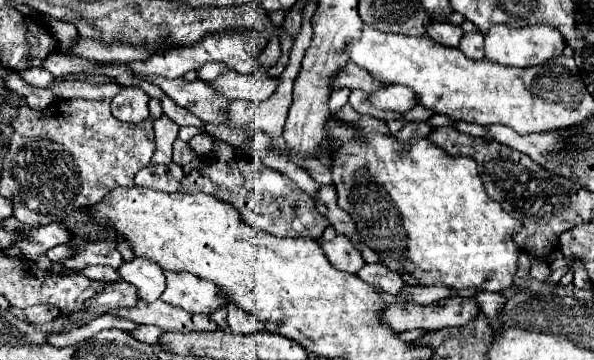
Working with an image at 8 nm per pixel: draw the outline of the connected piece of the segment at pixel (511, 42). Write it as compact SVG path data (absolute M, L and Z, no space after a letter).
M535 24L529 28L509 28L509 26L495 26L493 30L489 30L485 34L485 54L487 60L497 62L497 64L505 64L505 66L537 66L543 64L555 56L561 56L565 48L565 42L561 40L559 30L549 28L547 24Z

